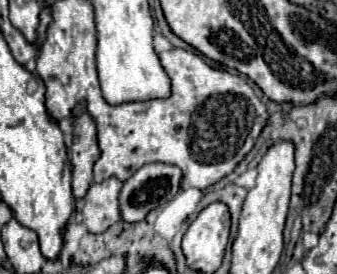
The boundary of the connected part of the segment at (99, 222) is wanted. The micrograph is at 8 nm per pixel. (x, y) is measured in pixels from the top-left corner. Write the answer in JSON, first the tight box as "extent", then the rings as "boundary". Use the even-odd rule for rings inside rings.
{"extent":[81,176,123,234],"boundary":[[[115,176],[91,184],[87,196],[81,202],[81,220],[91,234],[101,234],[121,218],[119,192],[123,182]]]}

